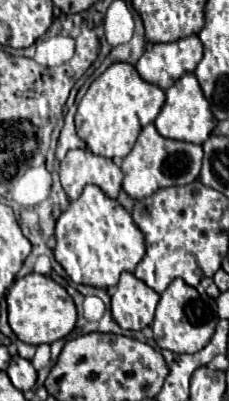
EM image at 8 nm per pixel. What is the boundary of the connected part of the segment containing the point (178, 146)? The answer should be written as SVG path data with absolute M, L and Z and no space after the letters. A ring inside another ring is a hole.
M148 124L142 128L130 154L122 160L120 168L124 172L124 192L130 198L138 200L138 198L146 198L166 186L190 184L198 178L200 166L202 166L202 146L162 138L156 132L156 128L152 124Z

